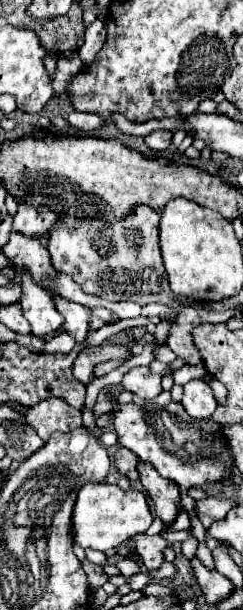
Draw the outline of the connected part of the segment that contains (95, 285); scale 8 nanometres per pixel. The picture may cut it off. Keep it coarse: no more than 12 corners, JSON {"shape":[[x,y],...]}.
{"shape":[[161,215],[59,217],[51,263],[85,293],[173,305]]}

